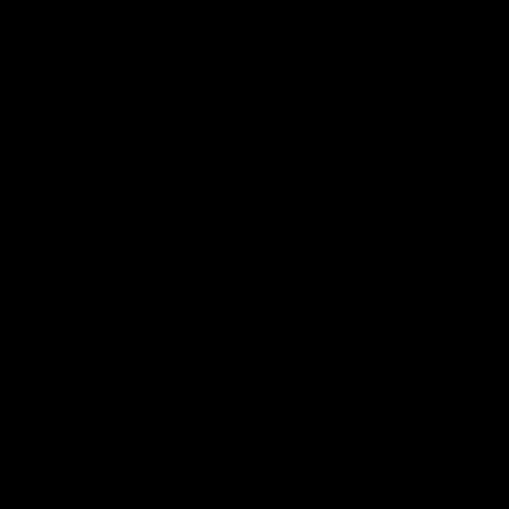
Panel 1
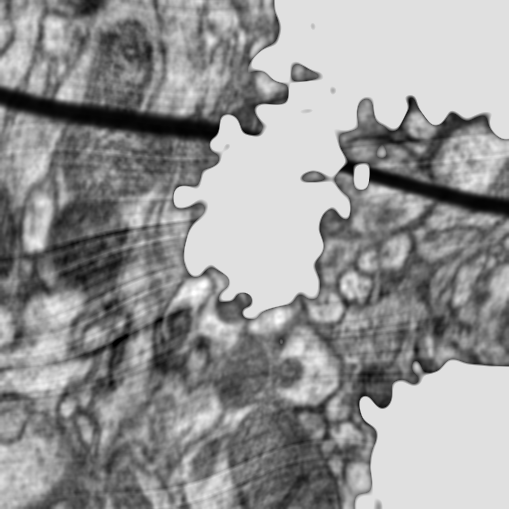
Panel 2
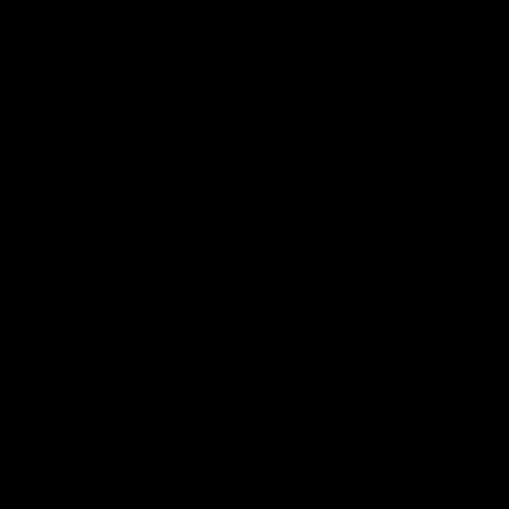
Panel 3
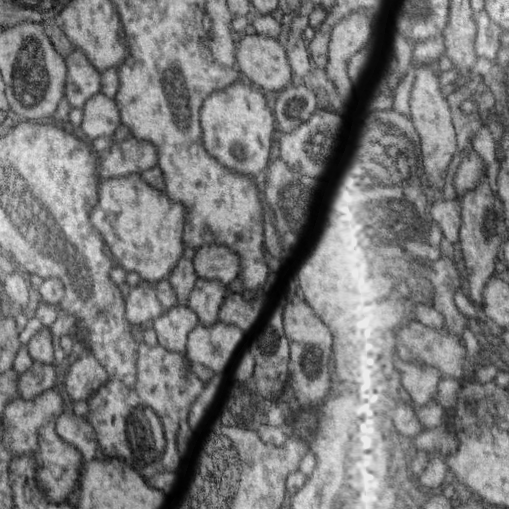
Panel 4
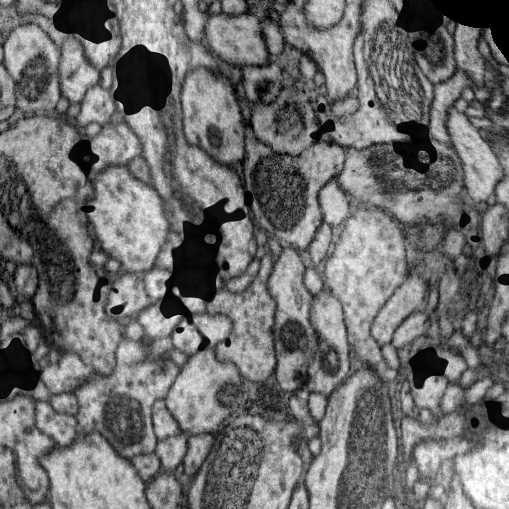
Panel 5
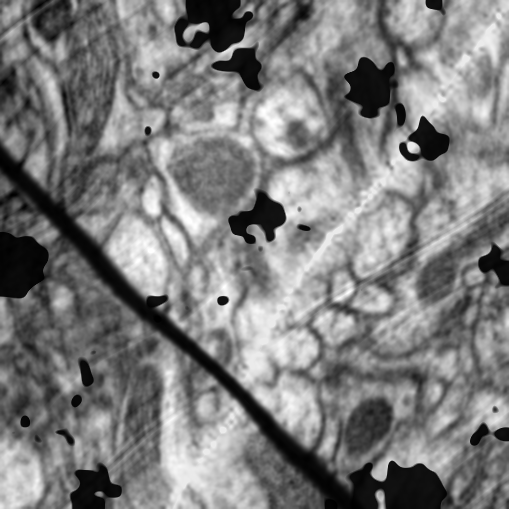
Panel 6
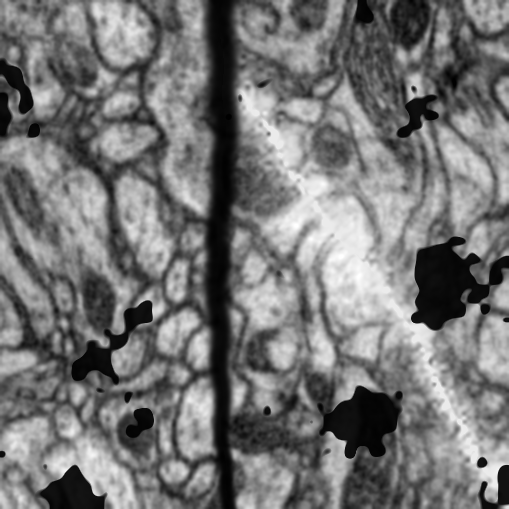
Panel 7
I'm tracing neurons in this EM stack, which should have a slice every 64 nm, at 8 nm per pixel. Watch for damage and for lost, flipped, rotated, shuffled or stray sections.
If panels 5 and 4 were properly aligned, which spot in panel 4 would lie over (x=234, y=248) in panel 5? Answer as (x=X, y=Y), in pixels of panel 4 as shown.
(x=247, y=258)

